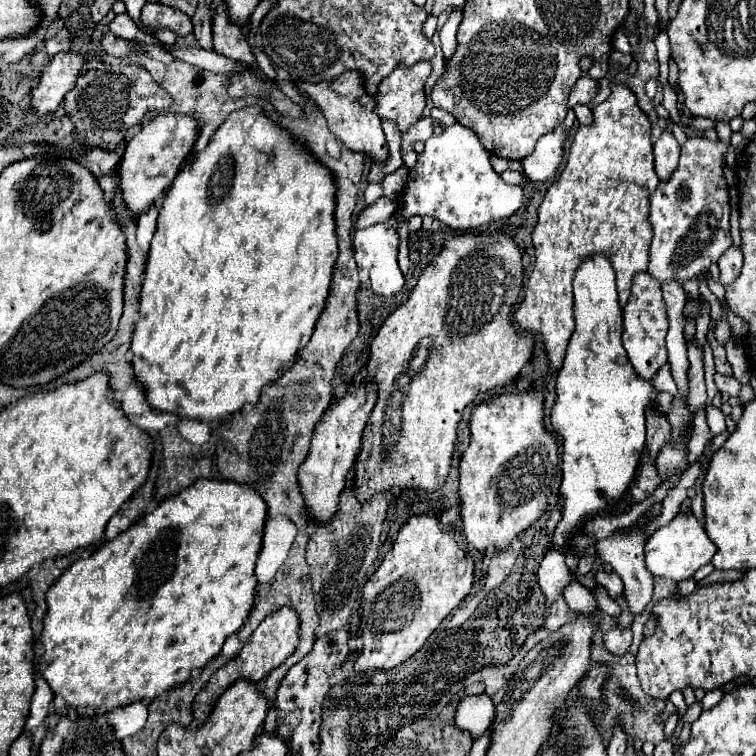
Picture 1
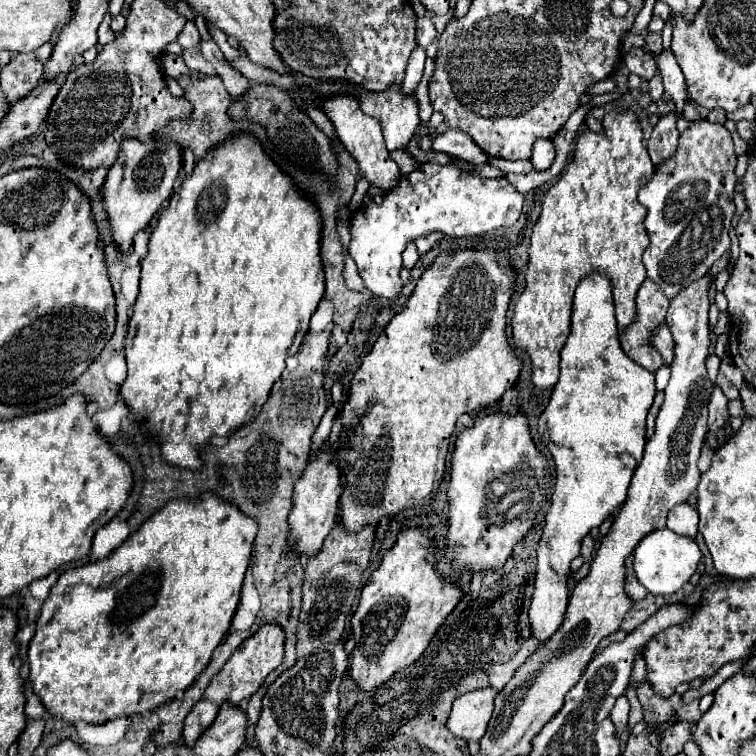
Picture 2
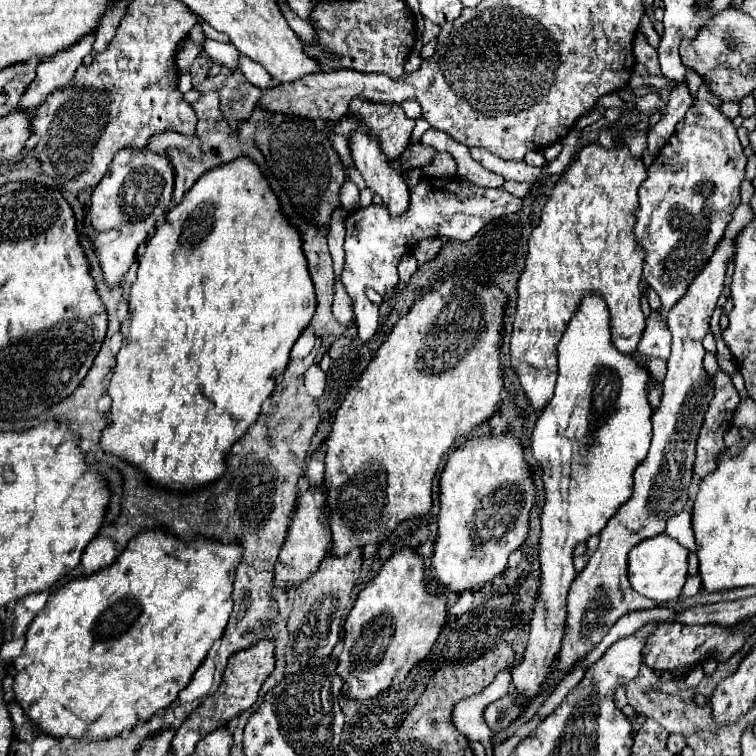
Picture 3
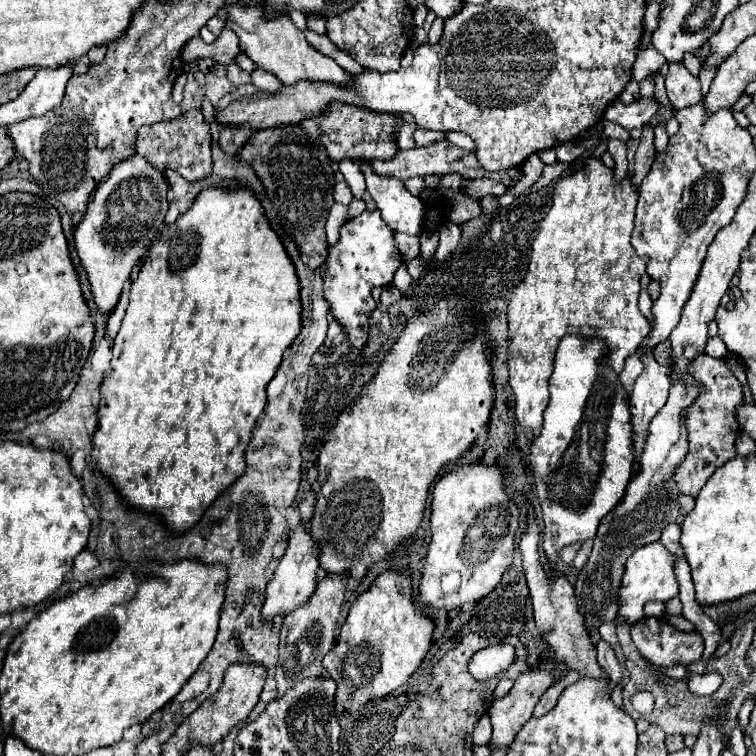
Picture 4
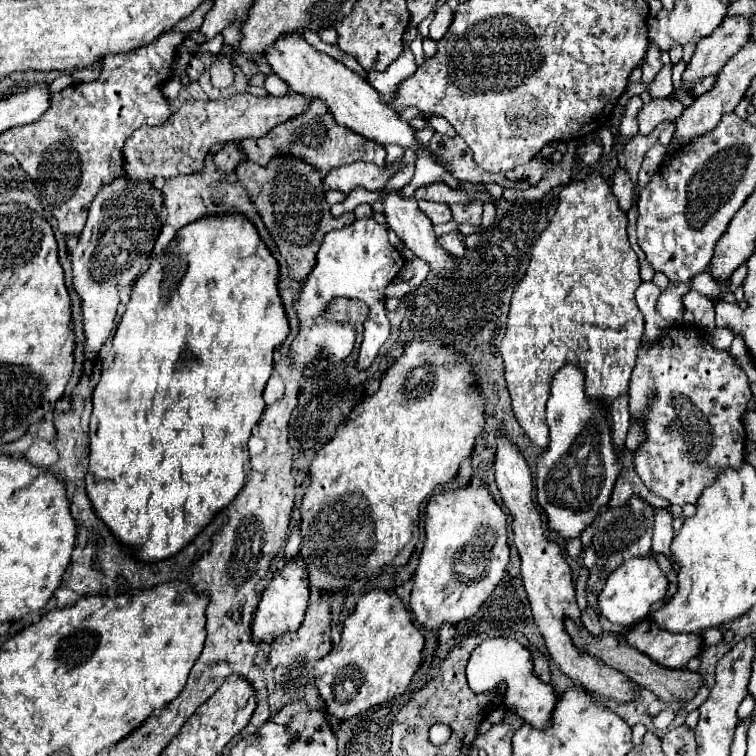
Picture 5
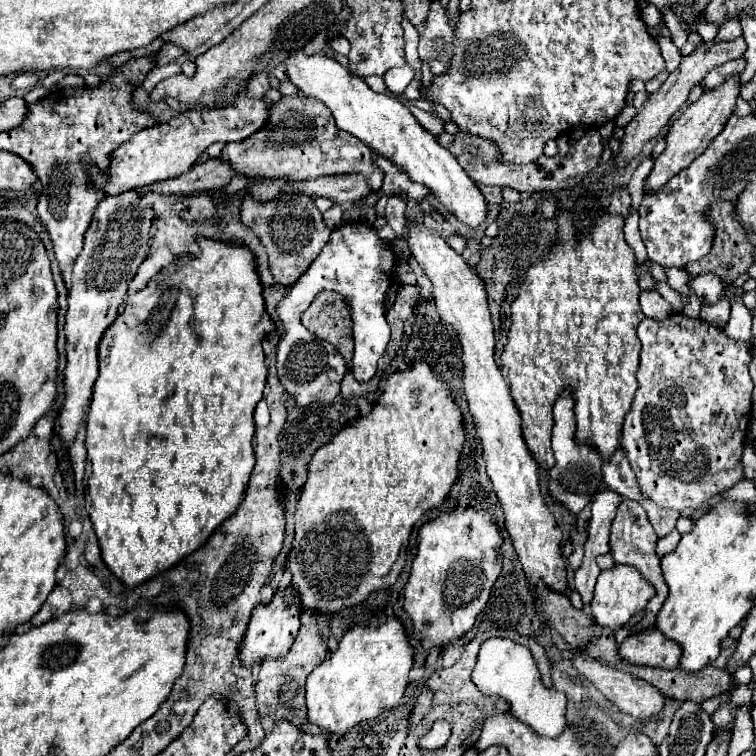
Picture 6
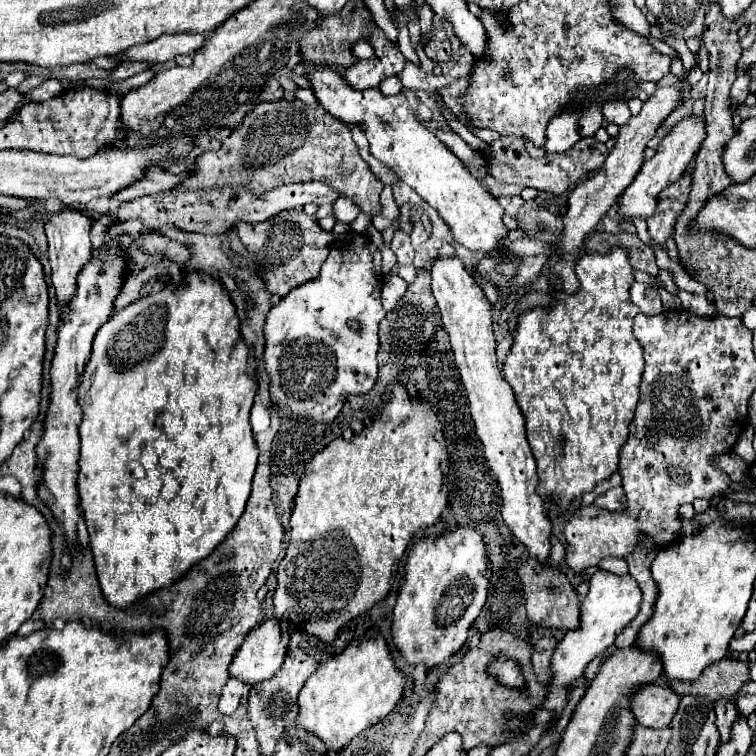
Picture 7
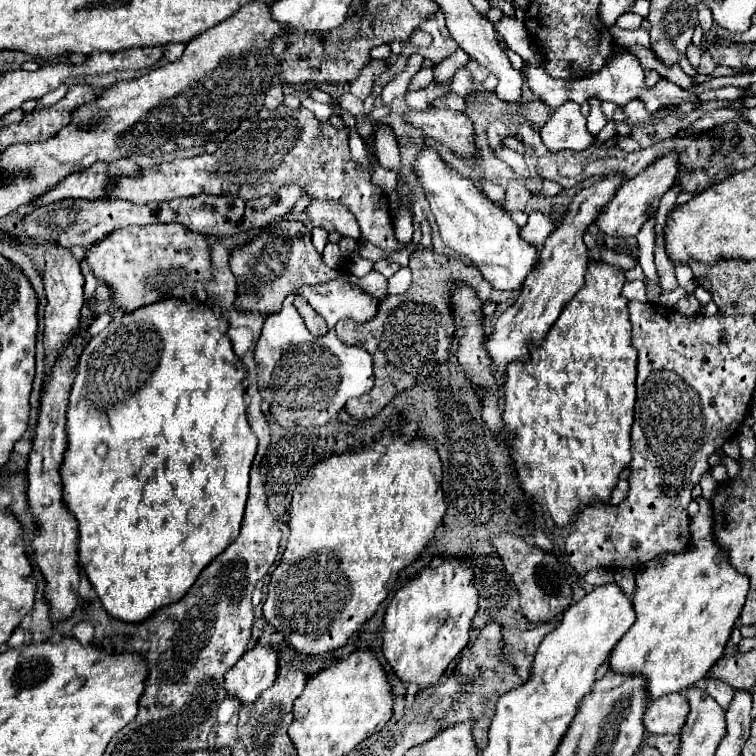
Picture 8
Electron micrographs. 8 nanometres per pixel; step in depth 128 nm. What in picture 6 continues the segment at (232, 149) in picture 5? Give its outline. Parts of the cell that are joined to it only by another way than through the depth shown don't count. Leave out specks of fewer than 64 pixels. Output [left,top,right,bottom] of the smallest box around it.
[140,158,236,194]

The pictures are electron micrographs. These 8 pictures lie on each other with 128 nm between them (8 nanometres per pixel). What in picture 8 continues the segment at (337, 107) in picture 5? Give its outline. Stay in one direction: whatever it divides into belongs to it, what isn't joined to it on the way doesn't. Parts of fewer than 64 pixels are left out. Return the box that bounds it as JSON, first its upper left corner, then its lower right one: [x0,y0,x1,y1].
[412,148,538,290]

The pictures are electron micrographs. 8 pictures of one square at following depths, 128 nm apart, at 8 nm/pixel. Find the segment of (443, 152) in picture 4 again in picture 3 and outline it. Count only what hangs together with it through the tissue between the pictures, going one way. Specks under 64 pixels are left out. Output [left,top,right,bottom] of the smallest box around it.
[392,144,436,172]

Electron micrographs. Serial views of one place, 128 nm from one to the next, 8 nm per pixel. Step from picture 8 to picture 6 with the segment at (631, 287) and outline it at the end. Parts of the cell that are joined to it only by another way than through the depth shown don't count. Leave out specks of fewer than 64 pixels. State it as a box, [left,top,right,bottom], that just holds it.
[640,292,672,320]

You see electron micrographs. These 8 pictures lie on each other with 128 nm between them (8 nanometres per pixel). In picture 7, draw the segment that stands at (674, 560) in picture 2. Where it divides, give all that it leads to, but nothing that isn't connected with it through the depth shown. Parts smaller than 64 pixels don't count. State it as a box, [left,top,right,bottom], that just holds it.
[542,570,642,718]

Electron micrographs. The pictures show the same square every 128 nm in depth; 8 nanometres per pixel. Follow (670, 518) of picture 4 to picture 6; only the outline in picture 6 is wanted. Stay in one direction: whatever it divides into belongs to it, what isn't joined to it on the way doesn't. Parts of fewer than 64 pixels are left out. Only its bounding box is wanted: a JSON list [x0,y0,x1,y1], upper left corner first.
[610,500,668,632]

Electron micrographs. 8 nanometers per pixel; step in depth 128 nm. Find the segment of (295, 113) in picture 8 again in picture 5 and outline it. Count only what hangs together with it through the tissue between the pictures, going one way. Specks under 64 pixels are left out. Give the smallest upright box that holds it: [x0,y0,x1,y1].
[240,98,386,172]

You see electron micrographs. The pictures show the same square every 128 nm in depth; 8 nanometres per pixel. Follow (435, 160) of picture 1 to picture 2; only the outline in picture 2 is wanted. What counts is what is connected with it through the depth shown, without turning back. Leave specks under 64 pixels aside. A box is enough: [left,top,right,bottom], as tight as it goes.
[350,130,522,299]

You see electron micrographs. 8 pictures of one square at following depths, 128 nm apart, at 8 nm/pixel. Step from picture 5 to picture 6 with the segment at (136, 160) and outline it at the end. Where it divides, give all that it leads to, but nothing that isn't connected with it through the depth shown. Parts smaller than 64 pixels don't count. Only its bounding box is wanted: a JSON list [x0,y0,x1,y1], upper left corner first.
[92,96,270,194]

